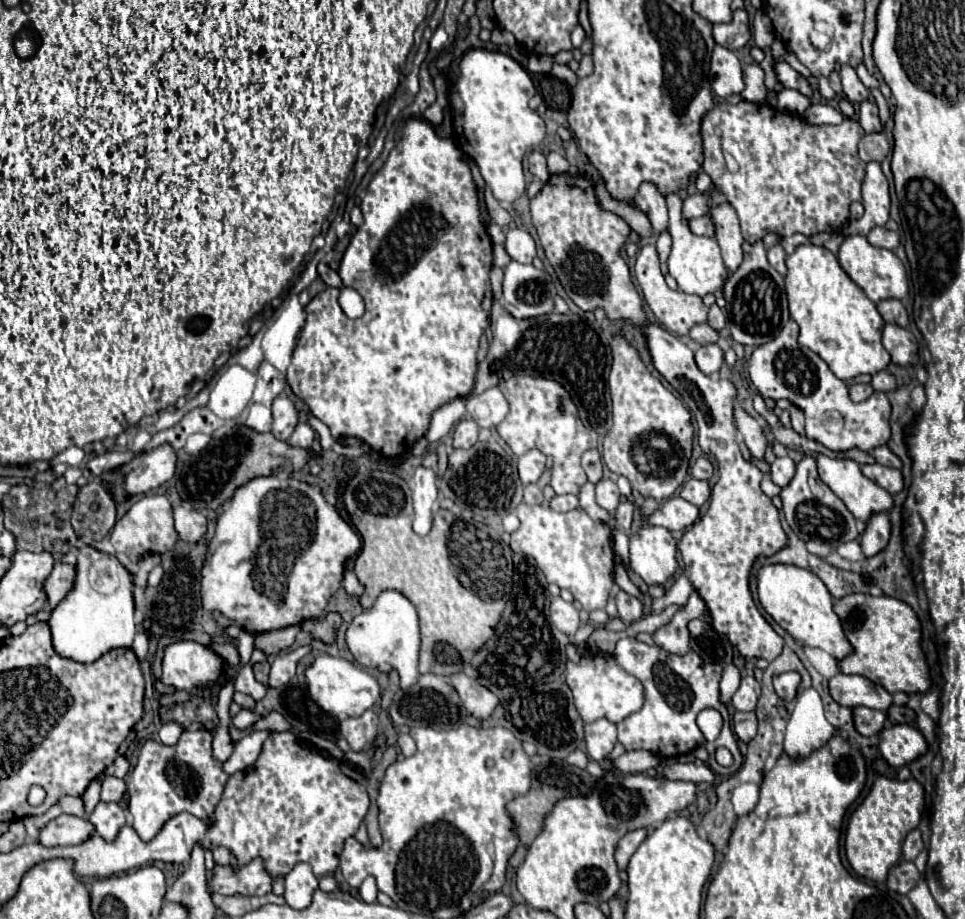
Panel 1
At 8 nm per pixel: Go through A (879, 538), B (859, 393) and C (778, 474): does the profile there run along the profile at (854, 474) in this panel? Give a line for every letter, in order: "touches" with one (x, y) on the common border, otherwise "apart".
A: touches (875, 513)
B: apart
C: apart

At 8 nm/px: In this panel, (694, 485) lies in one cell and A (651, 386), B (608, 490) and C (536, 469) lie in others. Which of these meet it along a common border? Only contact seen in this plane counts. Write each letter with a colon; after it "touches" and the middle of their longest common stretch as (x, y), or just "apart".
A: touches (682, 483)
B: apart
C: apart

